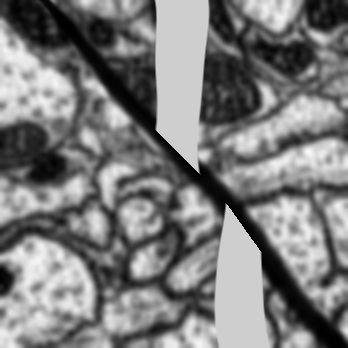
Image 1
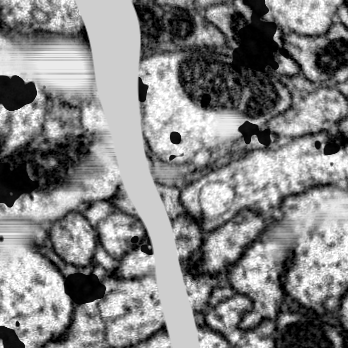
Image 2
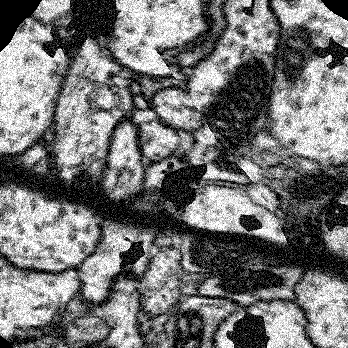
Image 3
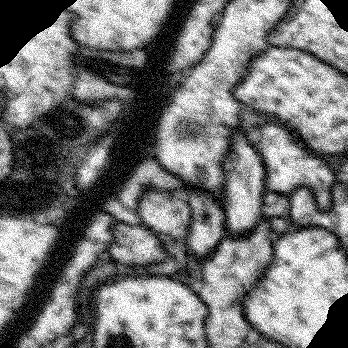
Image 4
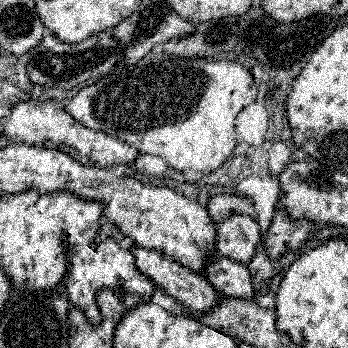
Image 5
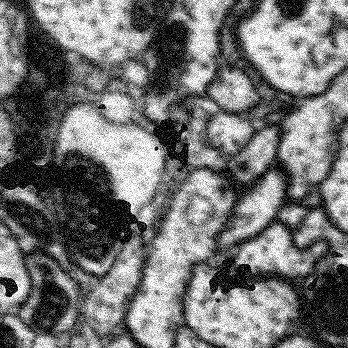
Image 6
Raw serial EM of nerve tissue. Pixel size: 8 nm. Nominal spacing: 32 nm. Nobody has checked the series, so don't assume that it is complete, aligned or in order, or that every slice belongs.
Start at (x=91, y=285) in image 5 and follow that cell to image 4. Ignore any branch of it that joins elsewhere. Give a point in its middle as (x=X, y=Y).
(x=291, y=164)

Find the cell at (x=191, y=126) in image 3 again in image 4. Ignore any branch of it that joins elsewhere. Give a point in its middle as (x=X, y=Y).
(x=139, y=246)

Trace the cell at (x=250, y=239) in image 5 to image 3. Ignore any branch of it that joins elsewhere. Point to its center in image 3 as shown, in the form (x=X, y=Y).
(x=156, y=139)

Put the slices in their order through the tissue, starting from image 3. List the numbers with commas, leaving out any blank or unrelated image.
3, 2, 6, 4, 1, 5

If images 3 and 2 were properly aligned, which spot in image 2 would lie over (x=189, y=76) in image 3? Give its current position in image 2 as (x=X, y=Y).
(x=54, y=223)

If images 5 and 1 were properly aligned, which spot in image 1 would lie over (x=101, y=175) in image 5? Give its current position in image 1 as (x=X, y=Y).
(x=243, y=171)

